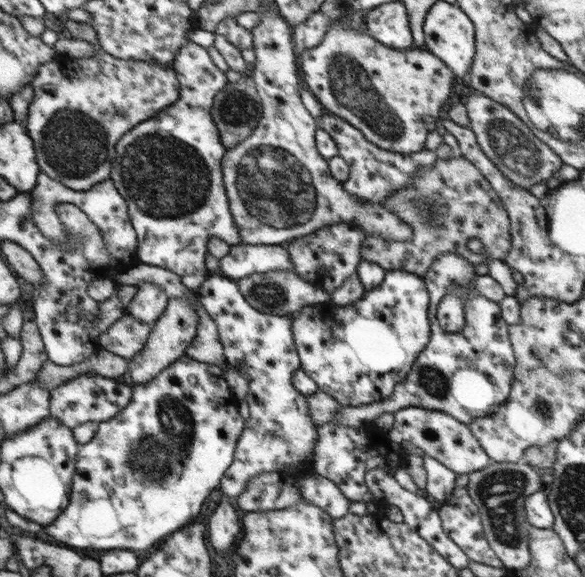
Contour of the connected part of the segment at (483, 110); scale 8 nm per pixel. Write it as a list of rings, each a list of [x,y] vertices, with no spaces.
[[[472,90],[466,94],[465,108],[469,126],[475,132],[477,142],[483,153],[488,155],[497,168],[517,187],[529,189],[530,186],[546,183],[557,174],[561,159],[545,143],[536,139],[531,129],[521,122],[507,107],[493,101],[480,91]]]

